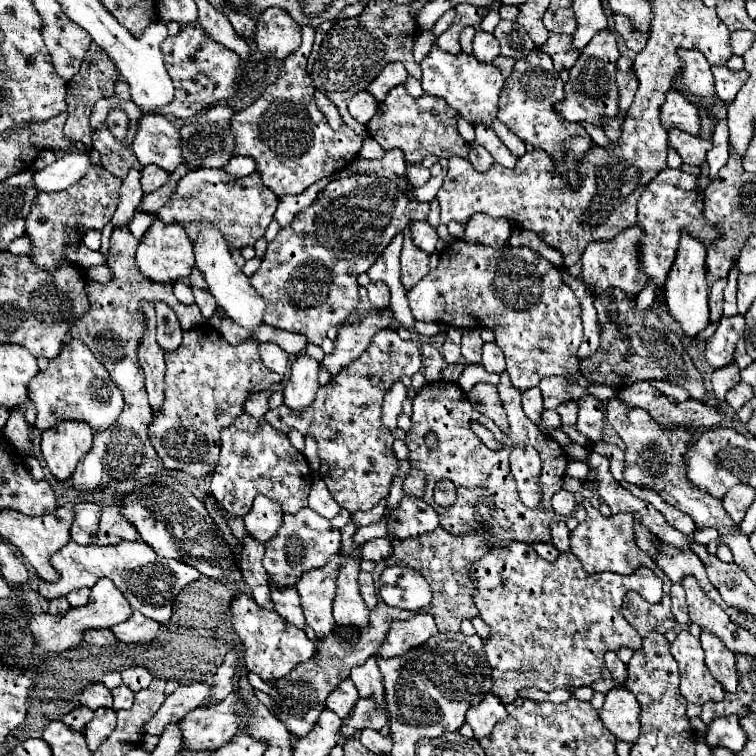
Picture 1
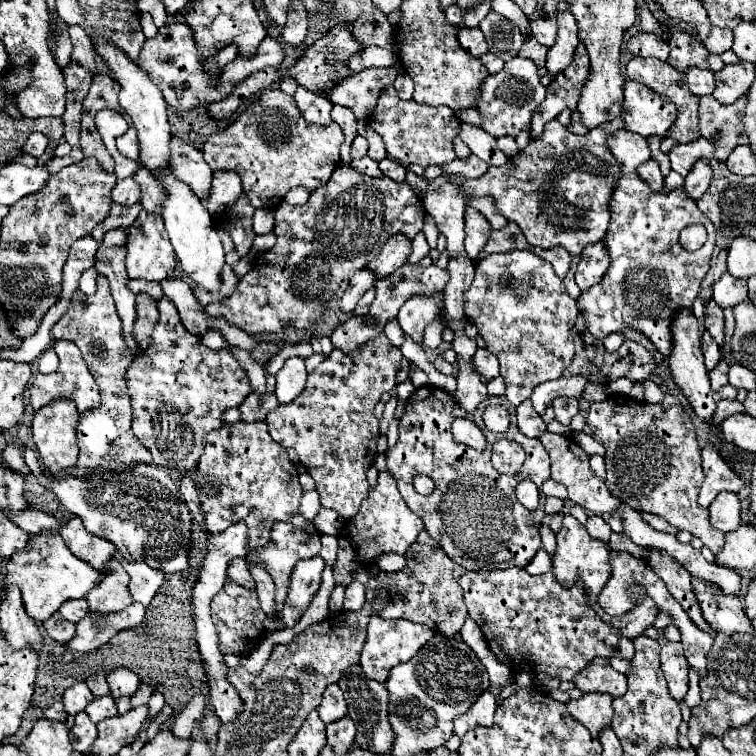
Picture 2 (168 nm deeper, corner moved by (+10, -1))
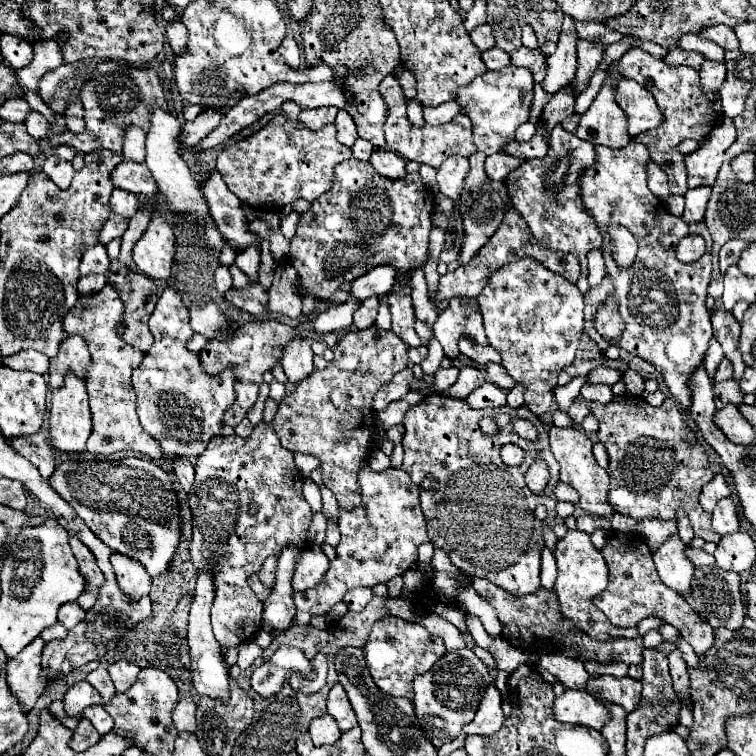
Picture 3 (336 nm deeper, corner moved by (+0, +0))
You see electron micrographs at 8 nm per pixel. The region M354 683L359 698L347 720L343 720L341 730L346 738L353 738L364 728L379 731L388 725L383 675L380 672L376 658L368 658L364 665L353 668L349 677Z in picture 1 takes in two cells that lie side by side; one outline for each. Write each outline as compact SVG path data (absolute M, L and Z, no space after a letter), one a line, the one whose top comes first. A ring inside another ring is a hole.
M368 658L364 665L353 668L349 678L354 683L359 698L372 697L379 708L386 707L383 675L378 668L376 658Z
M372 697L358 698L349 718L343 720L341 730L344 737L353 738L361 729L368 728L379 731L390 722L386 707L379 708Z

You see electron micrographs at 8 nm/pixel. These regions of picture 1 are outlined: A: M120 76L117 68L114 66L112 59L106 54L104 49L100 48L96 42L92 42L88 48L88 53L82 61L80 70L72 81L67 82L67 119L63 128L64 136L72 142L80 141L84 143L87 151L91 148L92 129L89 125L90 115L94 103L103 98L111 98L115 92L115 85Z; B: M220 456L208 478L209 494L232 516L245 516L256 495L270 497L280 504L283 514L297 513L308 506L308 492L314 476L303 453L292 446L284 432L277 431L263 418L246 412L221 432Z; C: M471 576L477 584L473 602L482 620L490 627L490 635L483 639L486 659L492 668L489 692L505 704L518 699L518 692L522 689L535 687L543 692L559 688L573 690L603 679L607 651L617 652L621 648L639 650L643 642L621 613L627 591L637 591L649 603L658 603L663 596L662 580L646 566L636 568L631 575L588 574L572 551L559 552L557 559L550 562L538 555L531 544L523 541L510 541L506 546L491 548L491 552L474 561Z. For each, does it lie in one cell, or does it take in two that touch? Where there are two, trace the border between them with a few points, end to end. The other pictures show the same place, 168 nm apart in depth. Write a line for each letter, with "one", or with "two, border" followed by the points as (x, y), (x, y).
A: one
B: one
C: one

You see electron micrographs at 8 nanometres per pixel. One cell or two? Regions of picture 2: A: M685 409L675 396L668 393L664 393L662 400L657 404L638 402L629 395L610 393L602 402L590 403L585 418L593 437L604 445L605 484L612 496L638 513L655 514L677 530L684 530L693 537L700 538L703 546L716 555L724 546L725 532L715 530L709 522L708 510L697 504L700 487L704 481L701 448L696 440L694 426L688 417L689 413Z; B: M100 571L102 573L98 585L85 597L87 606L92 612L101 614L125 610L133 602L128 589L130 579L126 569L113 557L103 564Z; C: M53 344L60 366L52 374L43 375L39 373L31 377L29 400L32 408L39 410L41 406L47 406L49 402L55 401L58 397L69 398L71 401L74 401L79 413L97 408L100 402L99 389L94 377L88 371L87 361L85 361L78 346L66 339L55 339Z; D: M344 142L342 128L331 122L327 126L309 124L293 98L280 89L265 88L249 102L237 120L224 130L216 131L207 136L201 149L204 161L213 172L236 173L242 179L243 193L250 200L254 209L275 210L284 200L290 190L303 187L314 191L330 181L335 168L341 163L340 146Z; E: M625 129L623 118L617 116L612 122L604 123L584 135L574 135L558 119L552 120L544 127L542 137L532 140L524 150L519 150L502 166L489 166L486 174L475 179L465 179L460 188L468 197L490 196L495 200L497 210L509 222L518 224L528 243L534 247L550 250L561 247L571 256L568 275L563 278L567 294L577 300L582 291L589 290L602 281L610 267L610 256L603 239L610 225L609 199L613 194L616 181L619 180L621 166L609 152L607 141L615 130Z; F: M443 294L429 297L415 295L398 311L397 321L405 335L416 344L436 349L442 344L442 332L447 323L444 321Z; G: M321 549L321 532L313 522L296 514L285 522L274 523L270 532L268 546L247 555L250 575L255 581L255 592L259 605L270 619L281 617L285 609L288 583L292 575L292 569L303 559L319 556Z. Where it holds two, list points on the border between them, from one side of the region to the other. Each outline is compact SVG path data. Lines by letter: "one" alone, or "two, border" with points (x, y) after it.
A: one
B: one
C: one
D: one
E: two, border (602, 241), (590, 243), (581, 251), (575, 267), (574, 280), (582, 290)
F: two, border (443, 318), (435, 318), (425, 326), (422, 339), (423, 344)
G: two, border (249, 563), (261, 563), (269, 573), (275, 590), (273, 597), (276, 606), (275, 616)

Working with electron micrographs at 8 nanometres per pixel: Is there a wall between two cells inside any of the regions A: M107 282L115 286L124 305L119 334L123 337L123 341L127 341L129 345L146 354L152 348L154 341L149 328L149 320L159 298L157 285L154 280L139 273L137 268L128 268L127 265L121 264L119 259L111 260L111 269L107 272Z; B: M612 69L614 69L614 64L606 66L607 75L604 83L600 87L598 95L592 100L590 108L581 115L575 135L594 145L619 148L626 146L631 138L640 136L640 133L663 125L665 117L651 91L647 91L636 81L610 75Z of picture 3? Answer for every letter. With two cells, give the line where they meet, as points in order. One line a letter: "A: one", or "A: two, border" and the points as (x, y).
A: one
B: two, border (618, 78), (614, 85), (615, 100), (627, 116), (627, 133), (631, 137)

